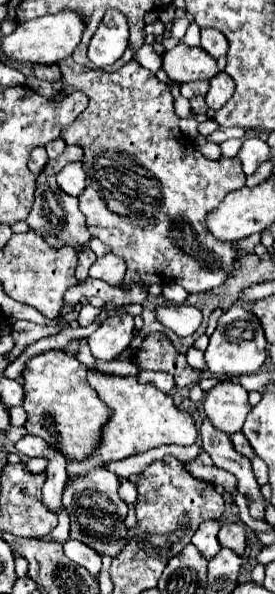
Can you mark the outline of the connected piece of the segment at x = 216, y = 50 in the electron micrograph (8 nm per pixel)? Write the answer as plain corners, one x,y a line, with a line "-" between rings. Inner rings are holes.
201,29
201,47
215,59
227,53
227,39
217,29

